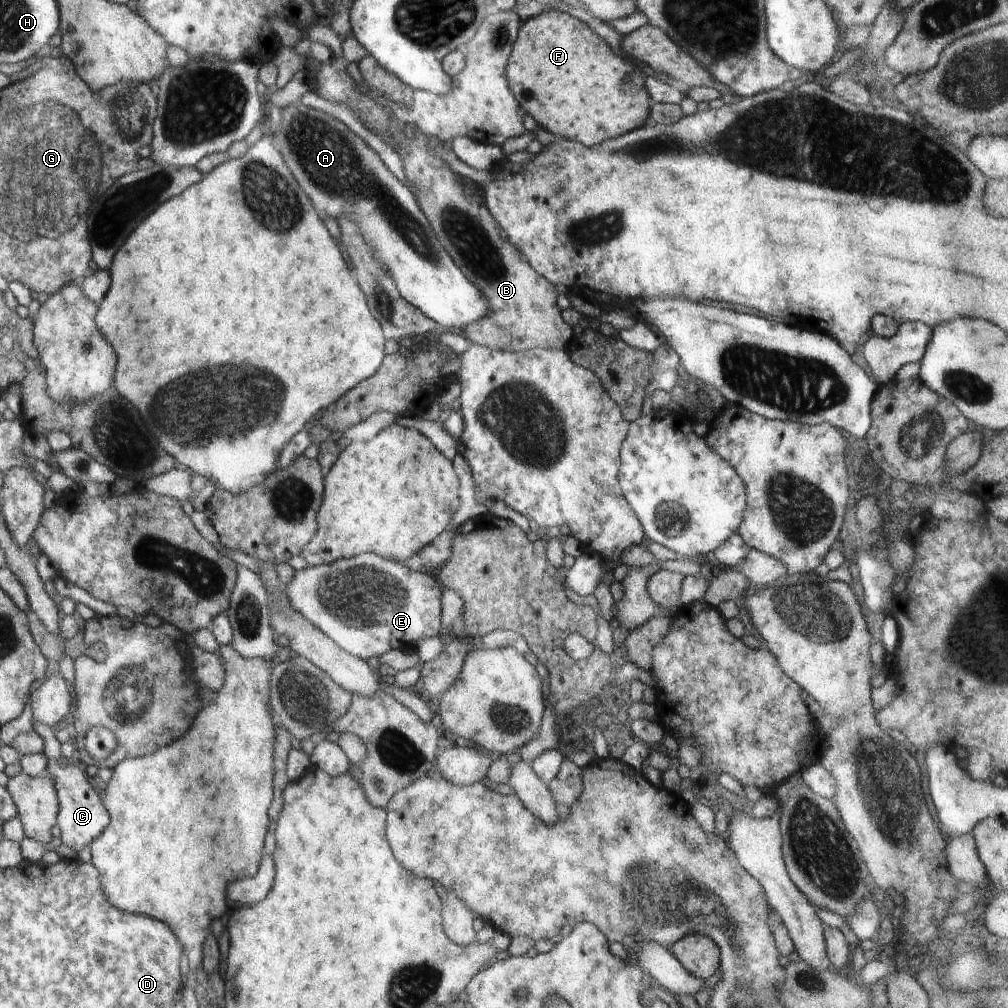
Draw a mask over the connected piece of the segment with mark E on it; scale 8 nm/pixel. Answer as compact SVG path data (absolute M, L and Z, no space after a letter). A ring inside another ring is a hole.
M362 552L334 564L296 571L284 592L290 606L319 628L334 644L365 661L390 650L416 652L418 642L439 636L442 628L442 585L436 576L418 574L405 563Z

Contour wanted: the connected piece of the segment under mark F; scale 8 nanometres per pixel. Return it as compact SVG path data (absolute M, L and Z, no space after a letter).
M549 10L521 26L508 60L506 80L518 104L540 126L586 146L596 146L646 122L650 96L640 68L612 54L610 46L581 20Z

